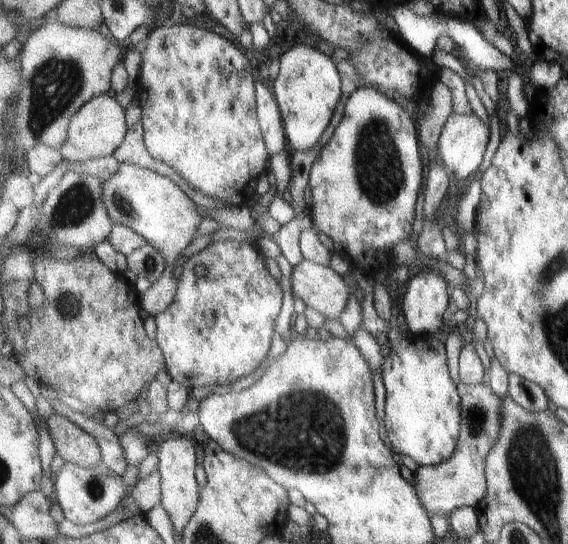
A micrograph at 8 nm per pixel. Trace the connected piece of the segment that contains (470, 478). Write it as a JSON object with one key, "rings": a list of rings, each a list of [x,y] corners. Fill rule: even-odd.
{"rings":[[[457,378],[455,384],[462,400],[462,434],[458,440],[458,450],[445,463],[434,467],[417,466],[415,471],[405,472],[429,516],[442,516],[447,521],[456,510],[477,508],[481,500],[486,498],[488,484],[485,460],[500,439],[502,425],[503,398],[496,395],[487,383],[468,385],[463,379]]]}

